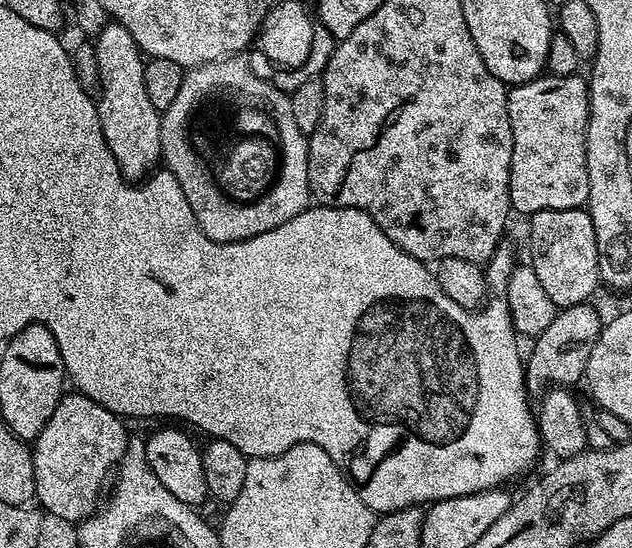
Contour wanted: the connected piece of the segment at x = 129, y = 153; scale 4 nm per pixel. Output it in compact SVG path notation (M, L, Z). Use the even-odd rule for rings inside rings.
M117 20L107 21L93 45L99 61L101 89L97 108L104 140L123 178L145 179L159 165L162 156L162 115L152 100L148 100L148 92L144 89L144 55L132 40L132 32Z

